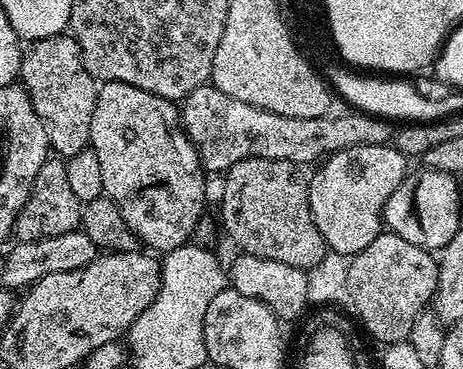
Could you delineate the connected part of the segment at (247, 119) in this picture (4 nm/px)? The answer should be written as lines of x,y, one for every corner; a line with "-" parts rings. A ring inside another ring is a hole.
208,84
198,86
188,98
182,99
181,125
207,172
225,172
246,158
318,163
338,150
354,146
386,146
392,141
393,126
386,118
366,112
335,113
312,118
277,116
253,104
245,104
245,100
233,100
233,96
225,96
225,92

